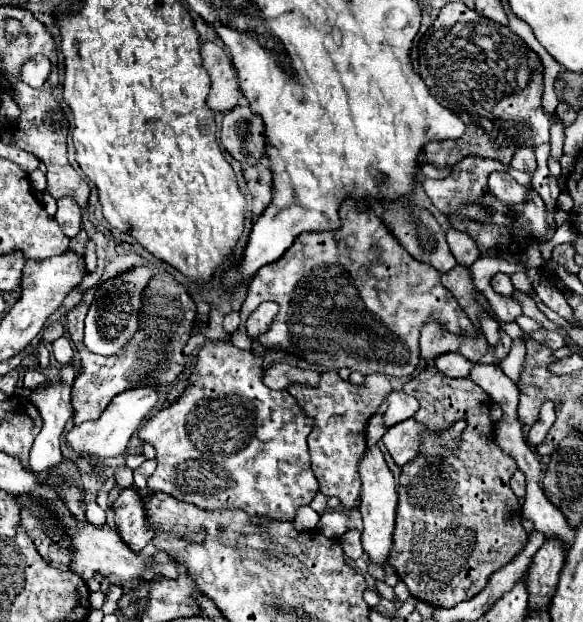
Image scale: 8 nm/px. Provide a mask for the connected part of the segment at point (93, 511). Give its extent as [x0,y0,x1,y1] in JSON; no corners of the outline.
[85,500,107,528]

